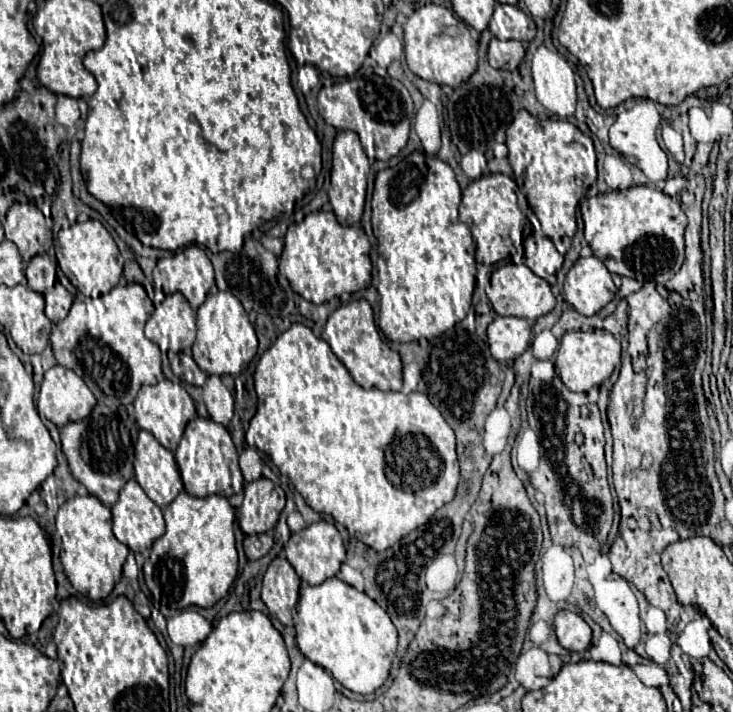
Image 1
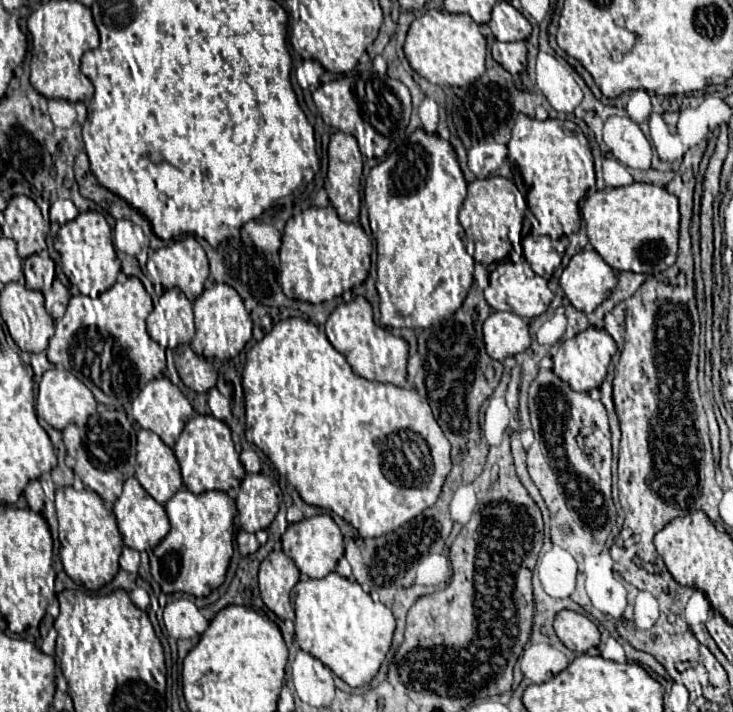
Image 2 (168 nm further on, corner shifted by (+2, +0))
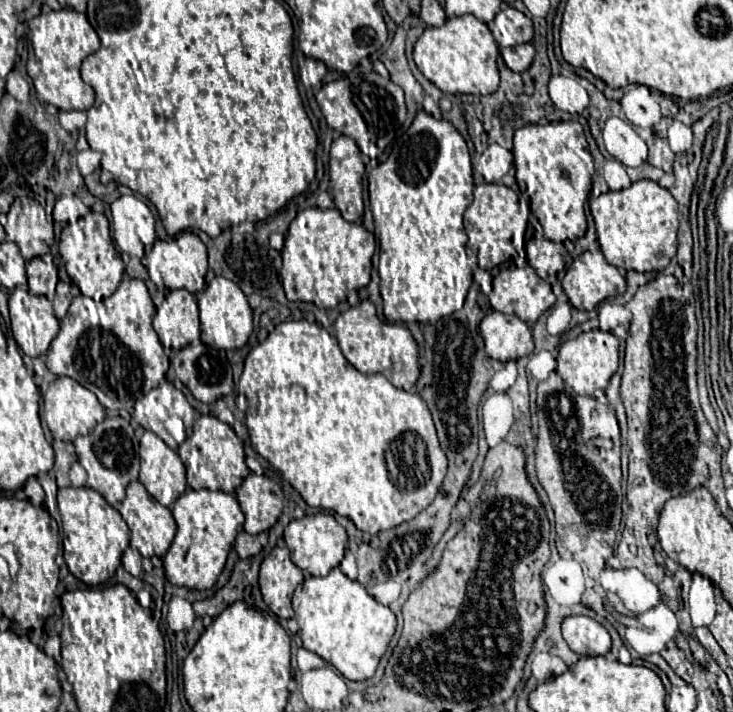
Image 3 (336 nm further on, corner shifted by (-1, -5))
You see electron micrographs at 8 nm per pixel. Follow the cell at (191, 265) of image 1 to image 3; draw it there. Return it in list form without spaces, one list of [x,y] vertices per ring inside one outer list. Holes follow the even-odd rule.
[[[183,232],[173,240],[157,240],[147,256],[147,271],[150,279],[160,288],[172,291],[183,288],[197,294],[205,288],[207,274],[207,248],[193,232]]]

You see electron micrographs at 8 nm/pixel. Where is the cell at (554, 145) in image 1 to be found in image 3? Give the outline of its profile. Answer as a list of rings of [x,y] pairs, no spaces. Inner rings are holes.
[[[569,120],[569,122],[551,122],[547,126],[539,126],[539,124],[523,126],[513,136],[513,158],[519,191],[530,204],[528,221],[533,228],[543,230],[543,237],[551,240],[551,242],[557,242],[557,244],[561,244],[566,240],[575,242],[577,238],[581,238],[587,230],[585,202],[589,198],[591,178],[595,174],[593,158],[589,154],[589,144],[587,144],[583,126],[579,122],[573,122],[573,120]]]

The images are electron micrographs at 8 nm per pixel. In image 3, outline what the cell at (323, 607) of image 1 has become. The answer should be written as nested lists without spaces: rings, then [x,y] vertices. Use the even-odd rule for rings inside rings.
[[[333,568],[323,578],[305,578],[293,594],[293,610],[303,648],[325,658],[345,678],[357,682],[375,674],[395,634],[395,614],[369,596],[357,580],[349,580],[339,568]]]

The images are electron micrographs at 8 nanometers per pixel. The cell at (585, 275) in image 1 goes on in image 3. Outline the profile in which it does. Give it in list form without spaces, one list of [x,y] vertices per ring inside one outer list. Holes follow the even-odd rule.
[[[583,252],[573,260],[563,278],[563,290],[577,310],[591,312],[605,298],[625,292],[625,278],[607,264],[601,252]]]

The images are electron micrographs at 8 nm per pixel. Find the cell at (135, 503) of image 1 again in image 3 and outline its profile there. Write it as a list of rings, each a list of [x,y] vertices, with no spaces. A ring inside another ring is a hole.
[[[135,480],[127,486],[127,496],[121,502],[119,514],[123,516],[123,520],[129,526],[131,532],[130,547],[139,550],[141,556],[151,558],[151,556],[163,556],[167,552],[167,548],[171,546],[173,536],[175,536],[175,520],[171,516],[171,510],[161,506],[159,502],[155,502],[141,482]]]

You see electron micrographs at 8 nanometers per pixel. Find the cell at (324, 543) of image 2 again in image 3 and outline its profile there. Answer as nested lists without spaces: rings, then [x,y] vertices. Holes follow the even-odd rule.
[[[323,512],[313,514],[313,516],[305,516],[301,520],[293,520],[285,528],[283,538],[285,538],[287,548],[291,550],[293,564],[299,566],[301,570],[307,570],[311,576],[325,576],[333,568],[337,568],[339,562],[343,560],[343,552],[347,546],[345,528],[331,514],[323,514]]]

